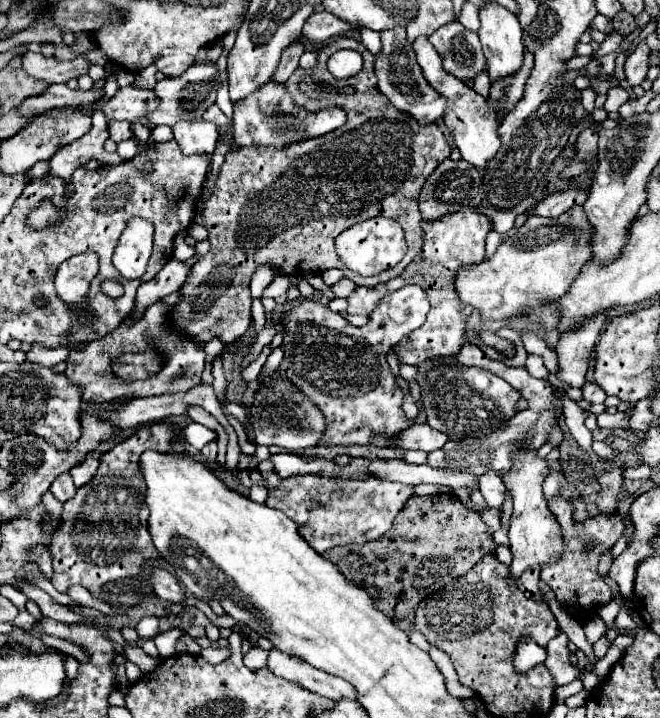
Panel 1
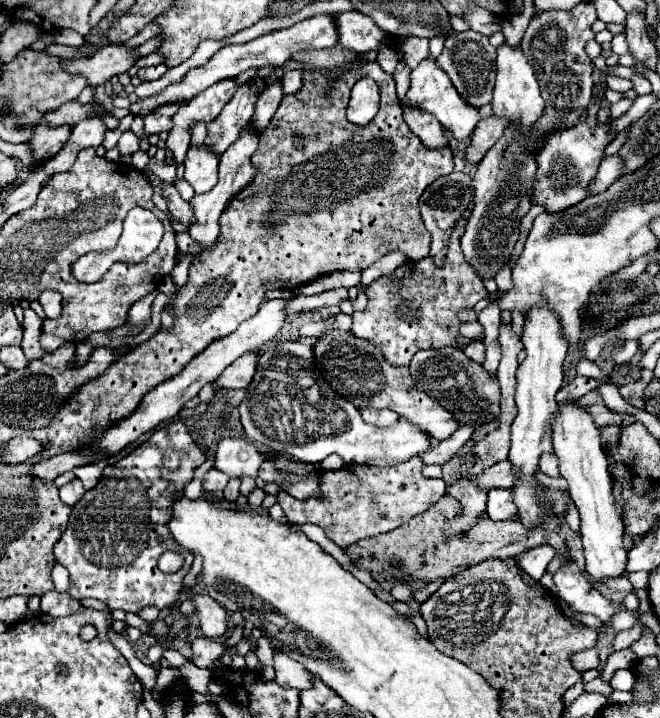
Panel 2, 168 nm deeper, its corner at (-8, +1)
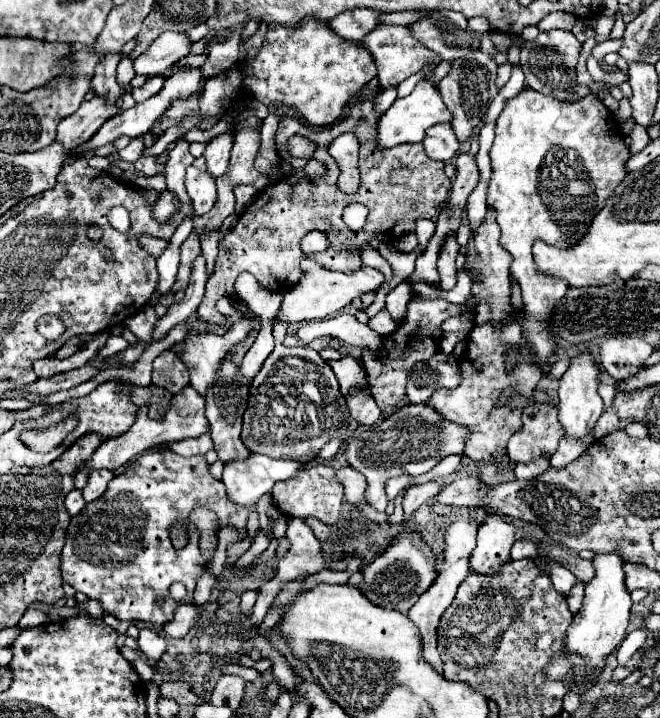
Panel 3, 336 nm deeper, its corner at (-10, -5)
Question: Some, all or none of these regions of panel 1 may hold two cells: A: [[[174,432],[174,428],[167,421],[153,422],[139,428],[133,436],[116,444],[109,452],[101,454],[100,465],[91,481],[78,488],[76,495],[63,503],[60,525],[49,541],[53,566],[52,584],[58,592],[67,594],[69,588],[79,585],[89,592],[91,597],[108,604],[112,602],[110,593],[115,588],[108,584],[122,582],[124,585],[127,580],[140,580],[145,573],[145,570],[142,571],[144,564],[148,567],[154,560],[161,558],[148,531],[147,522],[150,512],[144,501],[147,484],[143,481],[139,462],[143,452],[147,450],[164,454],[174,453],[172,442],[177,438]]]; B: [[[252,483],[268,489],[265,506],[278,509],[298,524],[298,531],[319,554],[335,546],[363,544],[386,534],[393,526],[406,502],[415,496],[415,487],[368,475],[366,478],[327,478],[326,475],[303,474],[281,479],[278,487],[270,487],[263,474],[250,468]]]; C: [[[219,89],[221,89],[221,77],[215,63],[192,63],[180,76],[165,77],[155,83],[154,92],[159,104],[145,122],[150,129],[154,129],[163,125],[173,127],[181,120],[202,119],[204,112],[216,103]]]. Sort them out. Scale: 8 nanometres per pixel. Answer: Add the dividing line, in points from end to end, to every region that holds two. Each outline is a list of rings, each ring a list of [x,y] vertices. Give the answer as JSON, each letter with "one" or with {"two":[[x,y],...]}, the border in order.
{"A":"one","B":"one","C":"one"}

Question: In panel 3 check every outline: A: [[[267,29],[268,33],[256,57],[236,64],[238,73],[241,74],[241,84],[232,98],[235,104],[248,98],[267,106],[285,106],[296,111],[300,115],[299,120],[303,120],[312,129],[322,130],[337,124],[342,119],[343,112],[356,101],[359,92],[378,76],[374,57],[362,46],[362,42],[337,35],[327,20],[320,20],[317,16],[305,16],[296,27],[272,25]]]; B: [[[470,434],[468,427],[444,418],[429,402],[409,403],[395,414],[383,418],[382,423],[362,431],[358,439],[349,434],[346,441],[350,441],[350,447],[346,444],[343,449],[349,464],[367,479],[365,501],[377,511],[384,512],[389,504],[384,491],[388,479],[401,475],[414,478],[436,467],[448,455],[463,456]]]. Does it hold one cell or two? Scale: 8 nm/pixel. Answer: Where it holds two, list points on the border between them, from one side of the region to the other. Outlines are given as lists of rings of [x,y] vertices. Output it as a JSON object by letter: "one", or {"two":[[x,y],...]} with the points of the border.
{"A":"one","B":"one"}

